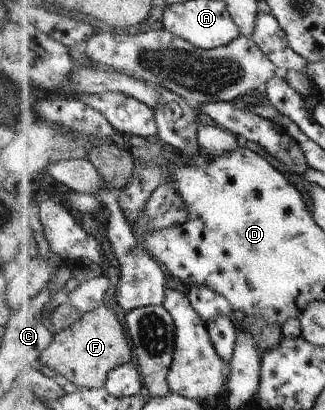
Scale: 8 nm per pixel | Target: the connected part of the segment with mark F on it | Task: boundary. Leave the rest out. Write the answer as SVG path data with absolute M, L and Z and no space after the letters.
M103 305L84 313L84 317L72 327L56 333L53 344L45 350L41 359L59 372L64 380L74 382L81 389L102 389L107 387L112 370L133 360L133 348L117 312Z

